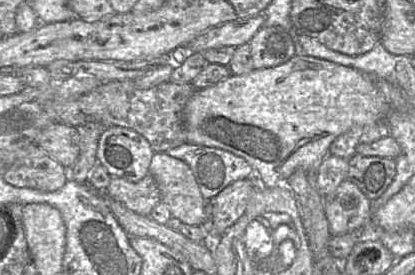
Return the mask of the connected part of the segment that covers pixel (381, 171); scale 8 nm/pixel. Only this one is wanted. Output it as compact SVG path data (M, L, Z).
M354 154L347 162L346 180L355 184L371 202L383 195L396 174L396 163L391 158Z

